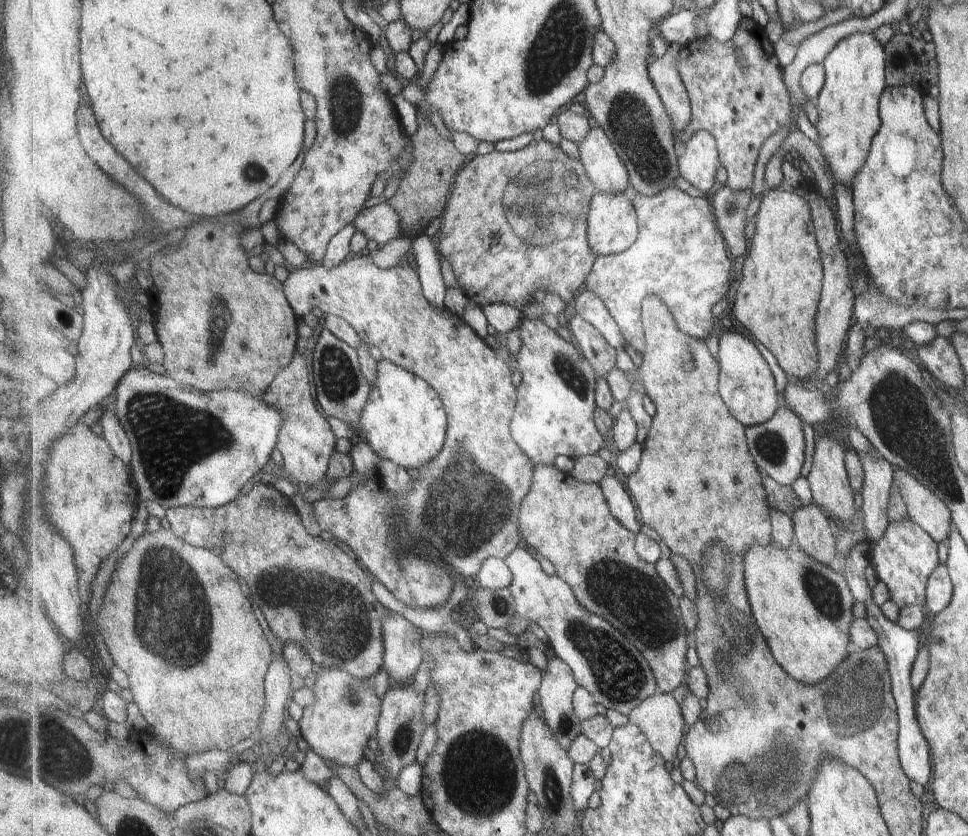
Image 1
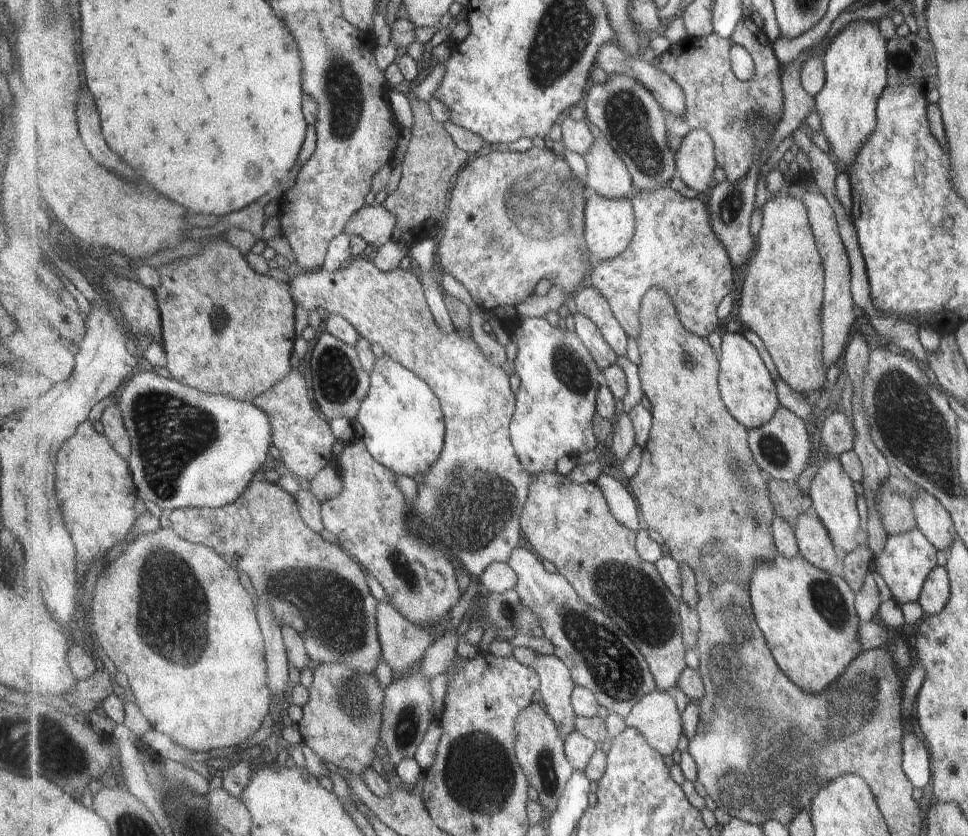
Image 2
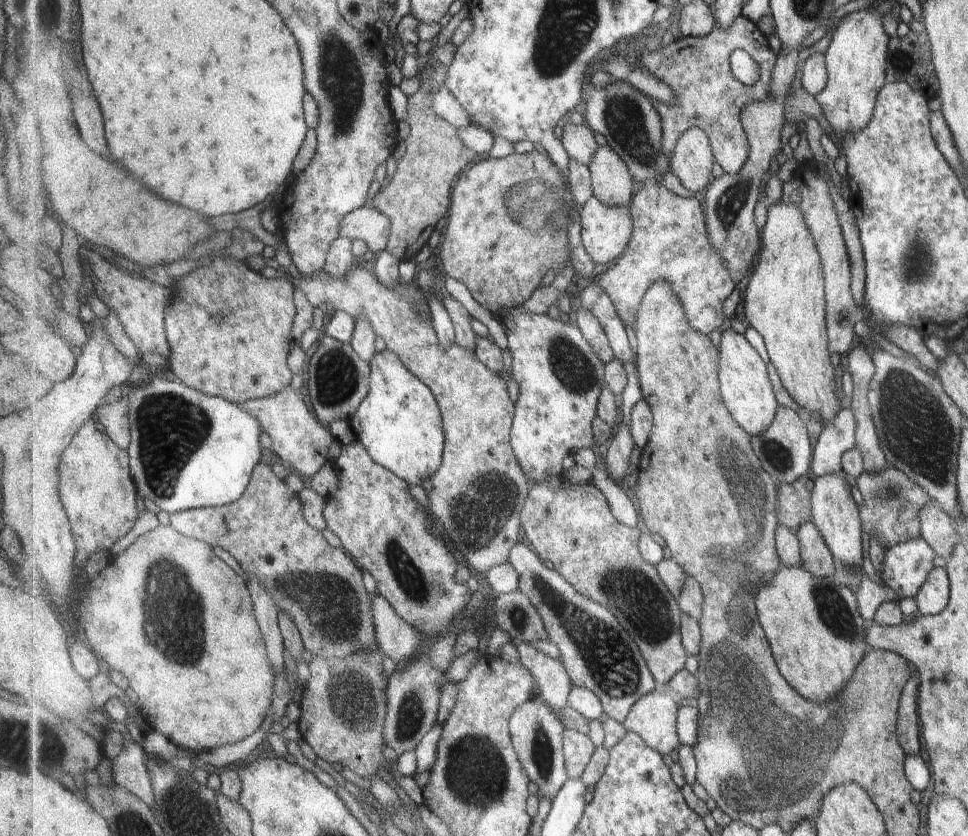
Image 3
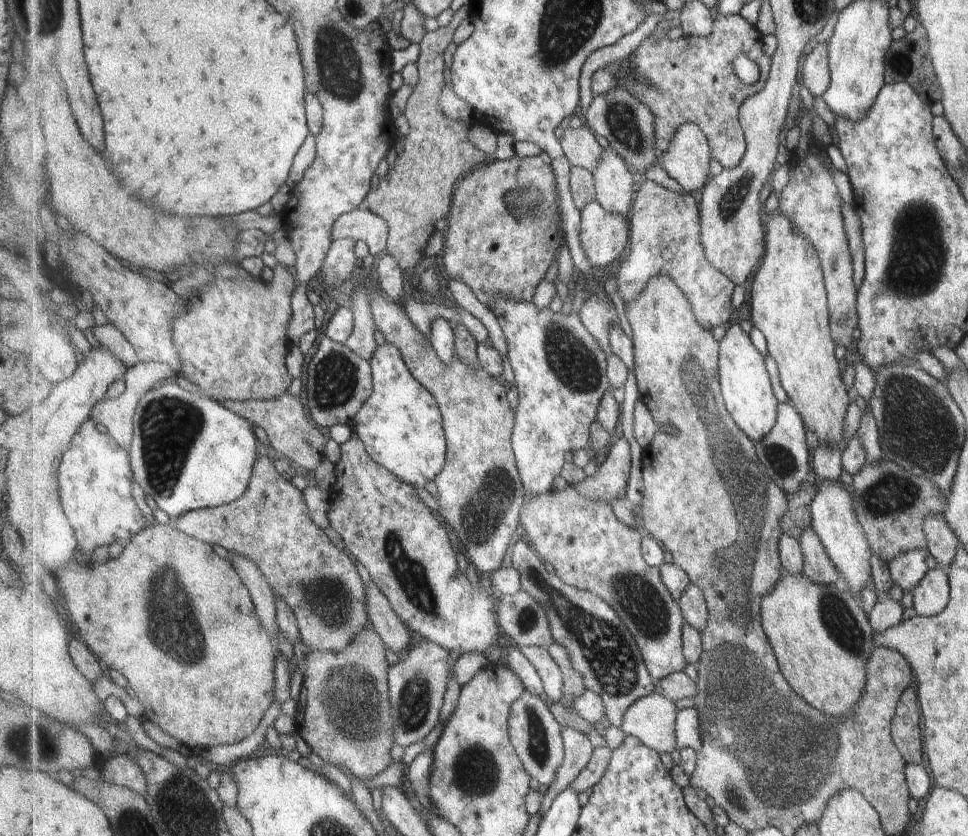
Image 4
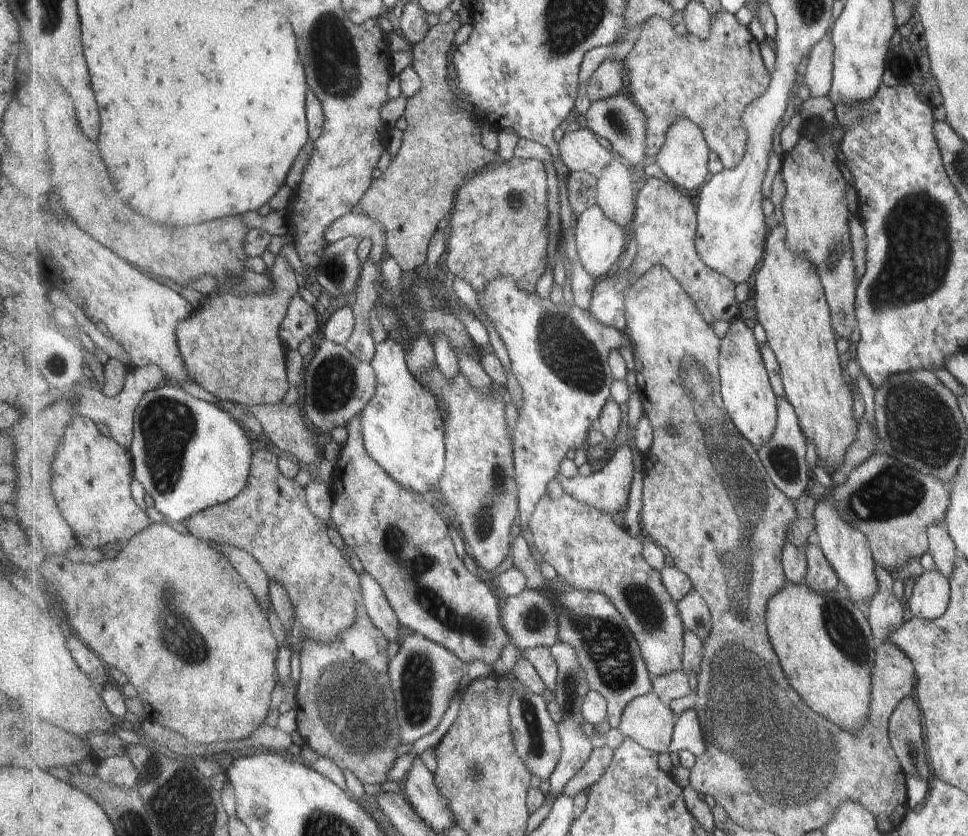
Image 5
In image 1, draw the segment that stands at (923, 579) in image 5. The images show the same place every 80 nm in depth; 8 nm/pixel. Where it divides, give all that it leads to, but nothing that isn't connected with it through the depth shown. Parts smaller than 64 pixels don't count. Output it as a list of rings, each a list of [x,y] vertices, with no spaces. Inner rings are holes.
[[[938,564],[927,577],[923,606],[931,614],[938,613],[947,606],[951,593],[952,586],[946,566]]]

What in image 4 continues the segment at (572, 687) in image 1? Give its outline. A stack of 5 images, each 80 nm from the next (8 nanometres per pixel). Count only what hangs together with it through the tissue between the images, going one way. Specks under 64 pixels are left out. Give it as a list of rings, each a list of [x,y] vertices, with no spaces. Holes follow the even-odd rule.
[[[538,646],[520,649],[543,679],[549,702],[560,703],[564,695],[564,678],[558,662],[547,649]]]

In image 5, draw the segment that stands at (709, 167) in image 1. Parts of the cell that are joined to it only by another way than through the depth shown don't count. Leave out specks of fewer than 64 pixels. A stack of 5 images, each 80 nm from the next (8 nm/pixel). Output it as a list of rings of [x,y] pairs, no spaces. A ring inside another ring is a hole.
[[[688,118],[679,119],[670,126],[669,133],[666,134],[665,144],[656,156],[656,164],[660,170],[682,191],[695,190],[705,186],[711,173],[709,172],[710,146],[707,144],[702,128]]]

